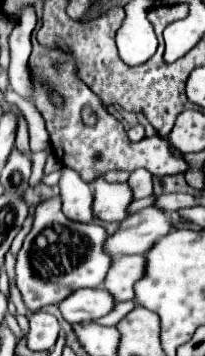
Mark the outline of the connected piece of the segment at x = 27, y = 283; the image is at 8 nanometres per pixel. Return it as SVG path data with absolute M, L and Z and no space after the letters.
M61 196L43 200L35 208L33 228L27 234L23 248L17 254L17 288L23 296L27 316L39 312L43 306L61 304L63 298L79 288L101 288L105 274L113 262L105 254L107 230L97 222L73 222L61 214Z

